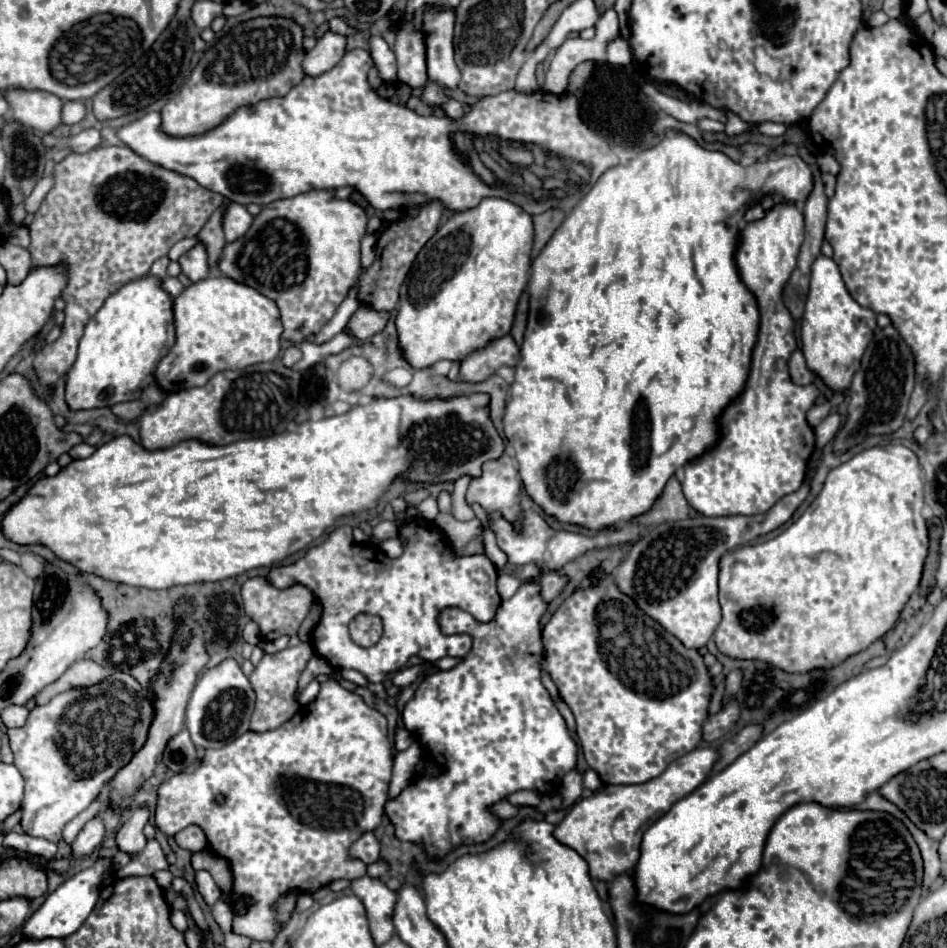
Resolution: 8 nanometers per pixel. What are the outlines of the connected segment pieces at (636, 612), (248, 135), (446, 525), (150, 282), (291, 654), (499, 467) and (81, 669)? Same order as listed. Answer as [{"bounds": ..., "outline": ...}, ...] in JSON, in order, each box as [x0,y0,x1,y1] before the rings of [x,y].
[{"bounds":[542,572,714,784],"outline":[[[598,572],[598,576],[600,576],[600,584],[596,584],[596,586],[592,586],[588,590],[576,590],[556,610],[556,614],[546,624],[546,628],[542,632],[542,644],[544,644],[542,668],[550,672],[554,684],[560,690],[560,696],[570,706],[570,710],[572,710],[572,714],[576,718],[576,734],[580,738],[582,754],[584,754],[588,766],[598,772],[600,780],[604,784],[642,784],[642,782],[648,782],[648,780],[660,776],[672,760],[676,760],[682,754],[692,752],[702,742],[702,722],[708,718],[708,704],[710,704],[710,696],[714,692],[714,684],[712,684],[712,678],[710,678],[708,668],[704,664],[704,658],[700,656],[698,650],[686,648],[678,638],[674,638],[670,632],[666,632],[656,620],[652,620],[650,616],[646,616],[634,604],[634,600],[632,598],[626,598],[626,594],[622,594],[614,586],[614,582],[610,578],[606,578],[602,572]]]},{"bounds":[116,50,500,212],"outline":[[[350,50],[344,54],[344,58],[332,68],[328,70],[326,74],[318,76],[318,78],[304,78],[298,86],[294,86],[288,94],[284,96],[278,96],[278,98],[268,98],[268,100],[262,100],[262,102],[256,102],[252,106],[242,106],[238,108],[232,116],[228,116],[222,124],[218,124],[216,128],[204,132],[204,134],[198,134],[198,136],[184,136],[184,138],[178,138],[178,136],[170,136],[162,130],[162,118],[160,118],[160,112],[148,112],[144,114],[142,118],[122,126],[116,130],[116,136],[118,140],[122,140],[128,148],[132,148],[136,154],[144,156],[146,160],[154,162],[154,164],[160,164],[160,166],[166,166],[168,170],[176,170],[180,174],[186,174],[190,178],[194,178],[200,186],[206,186],[208,190],[214,190],[218,194],[222,194],[224,198],[228,198],[230,202],[238,202],[238,204],[270,204],[274,200],[284,200],[284,198],[292,198],[294,194],[302,194],[302,190],[312,190],[312,188],[340,188],[340,186],[356,186],[356,190],[362,192],[362,196],[376,208],[376,210],[398,210],[400,206],[422,206],[424,202],[428,202],[430,198],[440,198],[442,204],[446,208],[450,208],[452,212],[454,210],[468,210],[470,206],[476,206],[482,198],[488,198],[488,196],[500,196],[498,190],[494,186],[488,186],[480,180],[478,174],[474,174],[470,170],[470,166],[466,162],[462,162],[460,158],[456,158],[452,146],[450,146],[450,132],[456,132],[454,130],[454,124],[450,118],[436,118],[436,116],[418,116],[416,112],[412,112],[410,108],[406,106],[400,106],[400,104],[394,104],[390,100],[382,100],[372,88],[370,84],[366,82],[366,74],[368,70],[372,68],[372,58],[368,54],[368,50]]]},{"bounds":[436,514,482,550],"outline":[[[438,514],[436,524],[444,532],[448,546],[452,546],[454,550],[464,548],[474,536],[478,536],[482,532],[482,524],[478,518],[474,518],[470,522],[460,522],[452,514]]]},{"bounds":[66,274,174,410],"outline":[[[146,274],[140,280],[126,282],[106,298],[102,308],[84,328],[78,358],[66,380],[68,406],[72,410],[114,406],[122,402],[128,392],[142,390],[154,380],[158,362],[168,354],[174,342],[172,298],[162,290],[162,280]]]},{"bounds":[250,642,312,732],"outline":[[[300,642],[298,646],[280,650],[276,654],[266,654],[250,674],[250,684],[256,694],[254,714],[252,714],[252,730],[254,732],[268,732],[280,728],[284,722],[288,722],[300,708],[296,700],[296,688],[298,678],[302,670],[306,668],[308,660],[312,656],[312,646],[306,642]]]},{"bounds":[468,454,522,514],"outline":[[[504,454],[500,460],[486,462],[482,476],[474,478],[468,486],[468,504],[480,504],[484,510],[506,510],[514,514],[514,502],[522,498],[516,460]]]},{"bounds":[36,658,106,704],"outline":[[[86,658],[78,660],[56,682],[48,684],[44,690],[36,694],[36,704],[46,704],[60,692],[66,692],[74,686],[92,686],[92,684],[102,682],[104,678],[106,678],[106,672],[98,662],[86,660]]]}]

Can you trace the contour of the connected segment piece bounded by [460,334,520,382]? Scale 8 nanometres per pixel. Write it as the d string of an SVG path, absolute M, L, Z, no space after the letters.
M508 334L508 336L502 336L502 338L490 340L484 348L466 356L462 360L460 374L468 382L482 382L504 364L516 366L518 358L520 358L520 348L514 342L514 338Z

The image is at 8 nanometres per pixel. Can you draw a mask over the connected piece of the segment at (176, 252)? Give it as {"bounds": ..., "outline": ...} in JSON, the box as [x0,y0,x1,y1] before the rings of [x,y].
{"bounds":[170,236,200,260],"outline":[[[192,236],[192,238],[184,238],[184,240],[180,240],[180,242],[176,242],[174,246],[172,246],[172,250],[170,250],[170,260],[178,260],[182,254],[186,254],[190,248],[194,248],[196,244],[198,244],[200,240],[198,240],[198,236]]]}

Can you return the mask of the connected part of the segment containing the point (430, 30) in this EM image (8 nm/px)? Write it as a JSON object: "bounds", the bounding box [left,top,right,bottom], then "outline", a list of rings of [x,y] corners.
{"bounds":[424,6,460,88],"outline":[[[428,6],[424,16],[426,30],[426,56],[428,56],[428,78],[444,88],[458,88],[460,70],[454,62],[454,12],[436,12]]]}

